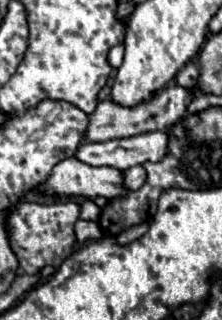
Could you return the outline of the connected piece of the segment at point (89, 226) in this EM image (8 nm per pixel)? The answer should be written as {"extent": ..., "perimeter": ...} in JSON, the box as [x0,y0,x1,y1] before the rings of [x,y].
{"extent":[74,219,102,242],"perimeter":[[[78,219],[74,226],[76,239],[83,242],[85,238],[101,238],[102,231],[97,222]]]}

